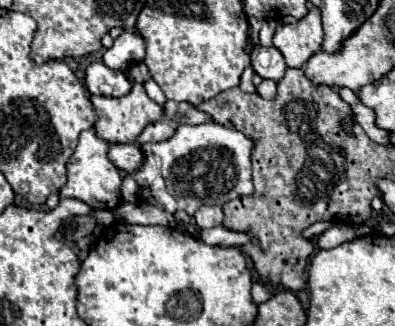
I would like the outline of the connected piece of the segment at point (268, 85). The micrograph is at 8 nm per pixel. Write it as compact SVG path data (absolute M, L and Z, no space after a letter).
M263 80L259 86L257 86L257 94L263 96L265 100L273 100L275 98L275 92L277 92L277 84L273 80Z

